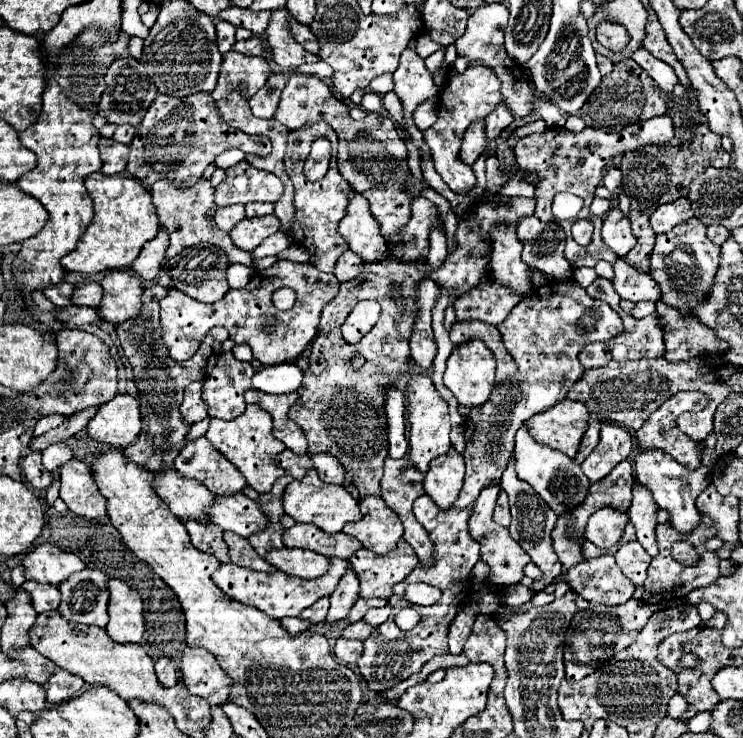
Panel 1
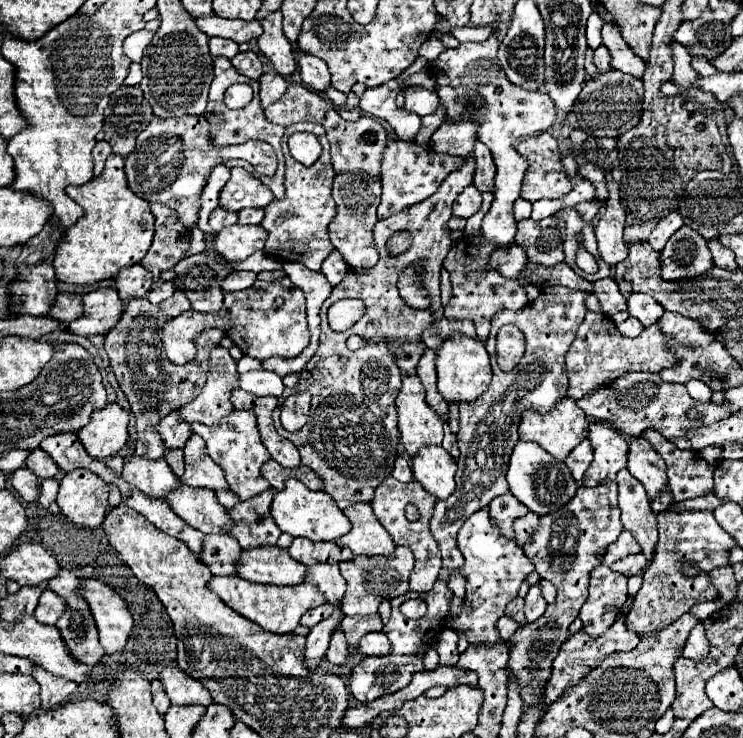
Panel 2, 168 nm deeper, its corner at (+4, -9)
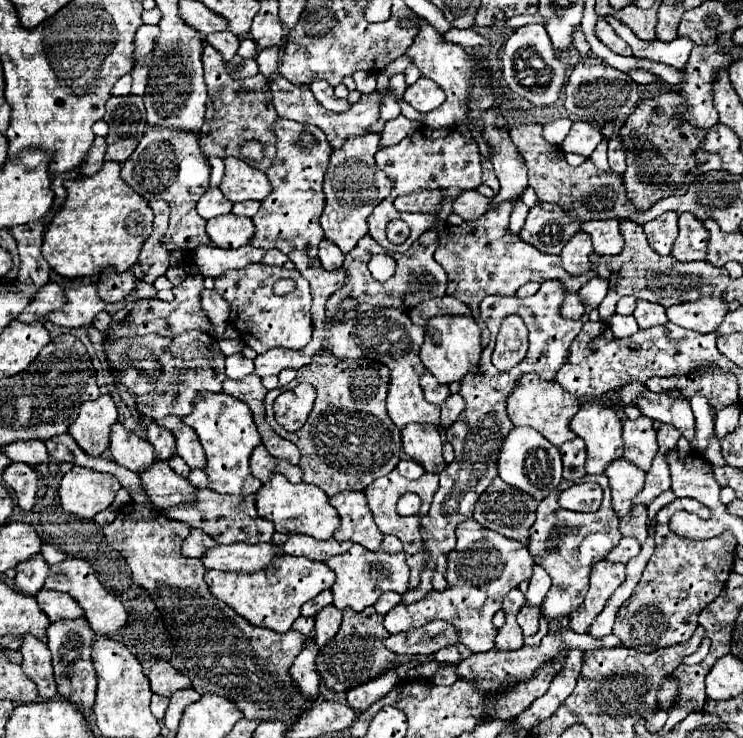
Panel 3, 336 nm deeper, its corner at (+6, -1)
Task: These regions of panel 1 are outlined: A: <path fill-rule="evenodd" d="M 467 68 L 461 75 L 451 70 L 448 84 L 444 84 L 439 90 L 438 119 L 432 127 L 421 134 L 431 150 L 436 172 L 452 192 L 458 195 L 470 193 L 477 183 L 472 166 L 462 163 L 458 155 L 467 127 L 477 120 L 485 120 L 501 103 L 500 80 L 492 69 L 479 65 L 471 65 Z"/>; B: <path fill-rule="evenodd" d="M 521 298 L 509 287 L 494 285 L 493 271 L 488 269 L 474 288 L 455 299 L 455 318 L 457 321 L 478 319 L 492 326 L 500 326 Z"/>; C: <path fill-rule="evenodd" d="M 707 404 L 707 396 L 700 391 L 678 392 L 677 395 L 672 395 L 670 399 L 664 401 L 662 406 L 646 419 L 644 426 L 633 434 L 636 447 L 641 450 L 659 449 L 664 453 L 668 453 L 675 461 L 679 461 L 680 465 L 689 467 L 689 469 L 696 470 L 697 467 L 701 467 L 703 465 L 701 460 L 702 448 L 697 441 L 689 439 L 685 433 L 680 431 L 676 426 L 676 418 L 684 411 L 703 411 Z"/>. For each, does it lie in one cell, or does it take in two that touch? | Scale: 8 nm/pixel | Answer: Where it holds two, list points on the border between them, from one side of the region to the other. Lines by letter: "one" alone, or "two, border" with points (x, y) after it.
A: one
B: one
C: one

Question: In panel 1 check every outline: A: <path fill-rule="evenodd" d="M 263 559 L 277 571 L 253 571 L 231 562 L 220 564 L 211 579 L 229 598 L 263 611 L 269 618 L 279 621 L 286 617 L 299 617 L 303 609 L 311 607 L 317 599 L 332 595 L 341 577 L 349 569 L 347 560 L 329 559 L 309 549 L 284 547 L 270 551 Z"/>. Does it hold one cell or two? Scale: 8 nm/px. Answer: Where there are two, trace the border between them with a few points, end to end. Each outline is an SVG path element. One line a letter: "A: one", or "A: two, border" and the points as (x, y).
A: two, border (330, 559), (330, 566), (321, 575), (312, 579), (302, 578), (277, 570)

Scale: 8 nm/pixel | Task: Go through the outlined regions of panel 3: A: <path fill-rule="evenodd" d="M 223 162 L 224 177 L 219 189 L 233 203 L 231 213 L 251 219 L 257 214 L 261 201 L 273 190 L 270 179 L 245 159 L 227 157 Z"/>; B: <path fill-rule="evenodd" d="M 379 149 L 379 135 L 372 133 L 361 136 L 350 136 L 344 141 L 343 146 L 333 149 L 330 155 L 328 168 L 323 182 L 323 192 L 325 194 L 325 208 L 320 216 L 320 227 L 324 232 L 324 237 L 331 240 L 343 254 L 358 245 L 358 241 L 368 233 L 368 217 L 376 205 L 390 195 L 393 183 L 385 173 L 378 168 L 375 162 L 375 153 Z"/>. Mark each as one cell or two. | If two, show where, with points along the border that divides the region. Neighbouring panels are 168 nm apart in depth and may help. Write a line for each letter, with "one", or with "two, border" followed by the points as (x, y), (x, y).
A: two, border (260, 201), (248, 199), (233, 203)
B: one

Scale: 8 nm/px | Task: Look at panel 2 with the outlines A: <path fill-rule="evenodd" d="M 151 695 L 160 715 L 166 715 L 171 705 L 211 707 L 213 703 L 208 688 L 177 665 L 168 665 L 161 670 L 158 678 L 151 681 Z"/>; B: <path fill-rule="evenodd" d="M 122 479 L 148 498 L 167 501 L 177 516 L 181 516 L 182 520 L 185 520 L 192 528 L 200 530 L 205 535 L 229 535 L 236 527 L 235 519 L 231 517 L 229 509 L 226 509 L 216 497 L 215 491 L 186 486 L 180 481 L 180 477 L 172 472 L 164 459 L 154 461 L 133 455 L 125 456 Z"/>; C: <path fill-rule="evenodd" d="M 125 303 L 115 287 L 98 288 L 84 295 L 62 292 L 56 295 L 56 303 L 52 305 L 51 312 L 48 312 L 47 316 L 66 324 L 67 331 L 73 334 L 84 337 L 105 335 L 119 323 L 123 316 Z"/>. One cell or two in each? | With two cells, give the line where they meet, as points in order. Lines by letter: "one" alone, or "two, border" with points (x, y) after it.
A: two, border (158, 677), (165, 691), (171, 704)
B: two, border (183, 486), (173, 491), (166, 498), (167, 500)
C: two, border (82, 295), (82, 313), (66, 324)

